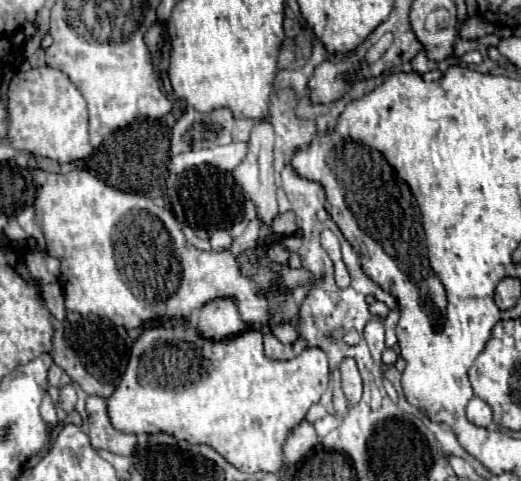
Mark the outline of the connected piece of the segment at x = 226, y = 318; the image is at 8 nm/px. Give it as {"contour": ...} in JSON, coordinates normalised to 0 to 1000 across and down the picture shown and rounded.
{"contour":[[[418,620],[399,628],[384,644],[380,690],[399,707],[430,707],[453,699],[476,682],[457,653],[457,636],[445,620]]]}

